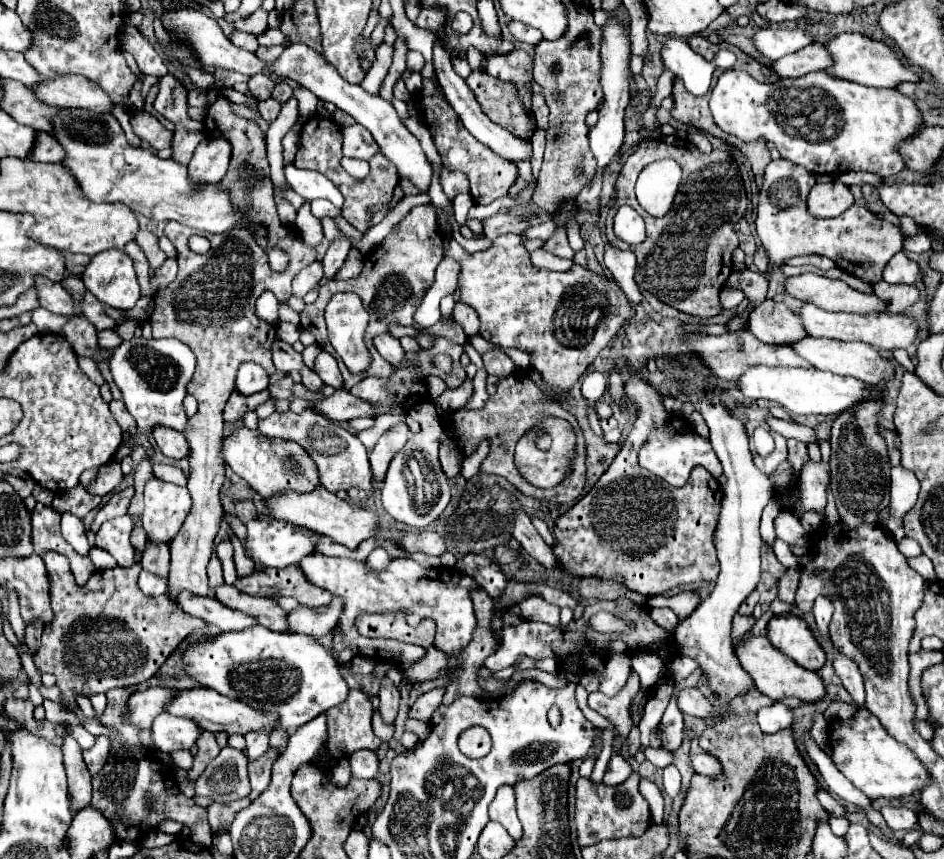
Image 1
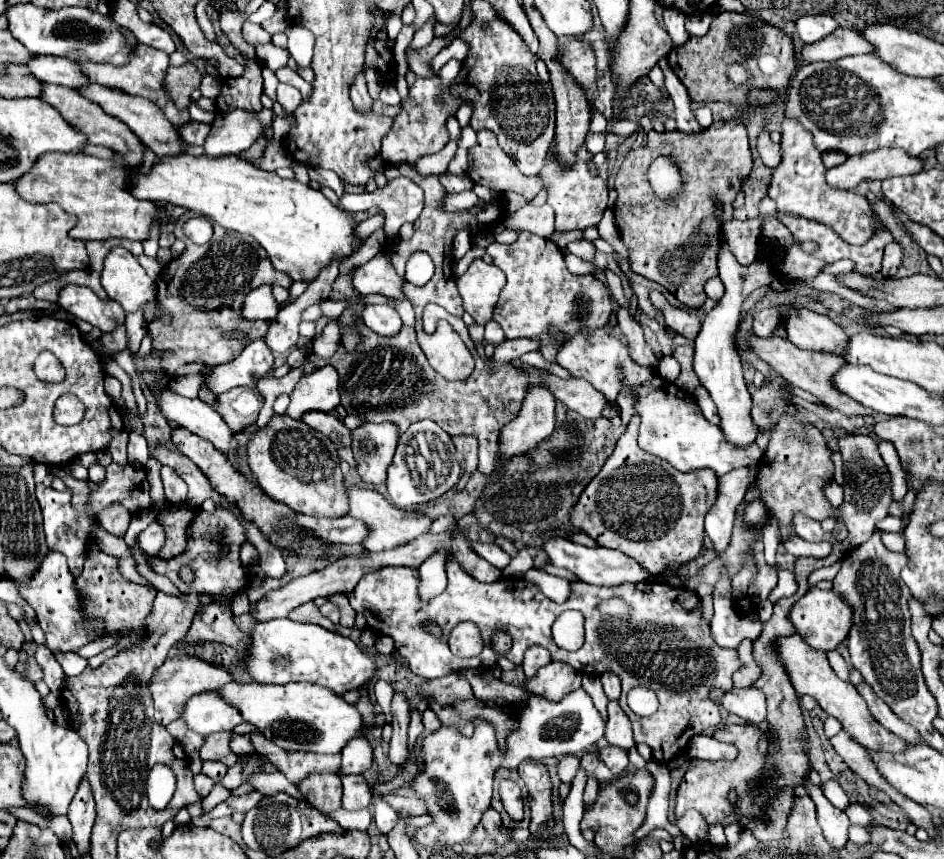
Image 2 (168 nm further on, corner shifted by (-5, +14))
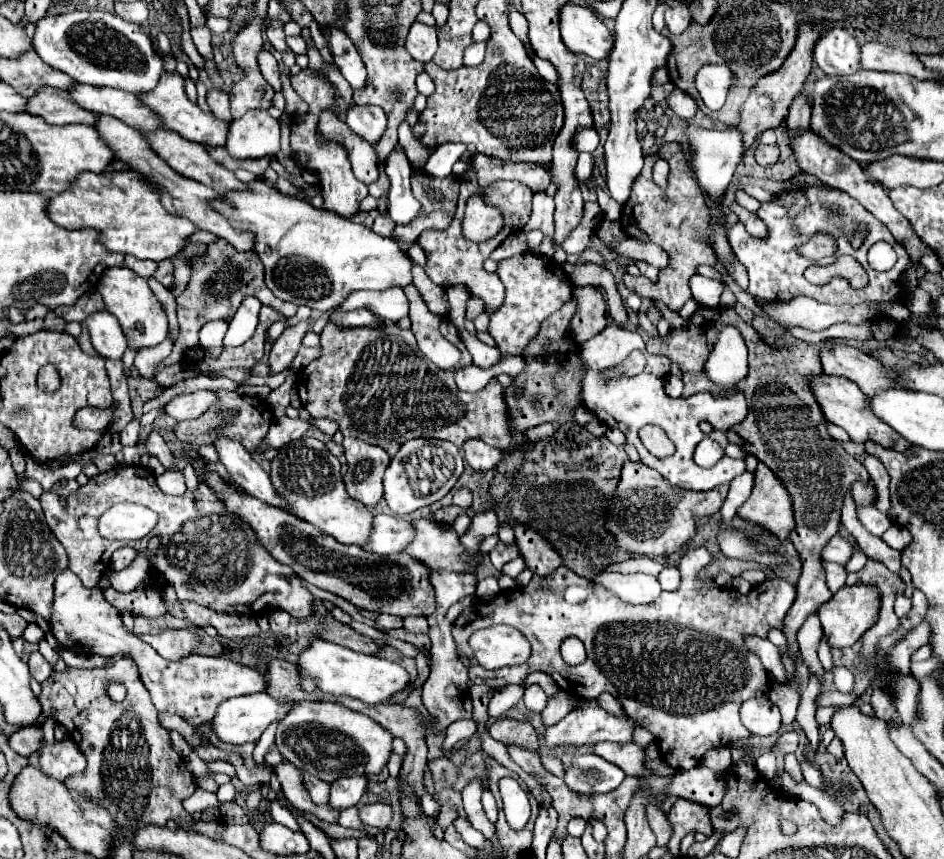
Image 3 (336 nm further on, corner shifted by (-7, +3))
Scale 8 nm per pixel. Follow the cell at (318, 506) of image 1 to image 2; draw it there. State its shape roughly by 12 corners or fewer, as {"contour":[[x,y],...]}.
{"contour":[[349,487],[349,515],[367,521],[367,551],[405,545],[433,519],[381,493]]}

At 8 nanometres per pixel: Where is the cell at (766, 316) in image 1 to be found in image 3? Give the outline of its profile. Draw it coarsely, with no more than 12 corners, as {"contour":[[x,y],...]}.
{"contour":[[853,346],[821,348],[825,374],[867,396],[899,388],[873,356]]}

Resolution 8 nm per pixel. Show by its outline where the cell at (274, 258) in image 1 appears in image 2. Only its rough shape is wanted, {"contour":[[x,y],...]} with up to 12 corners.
{"contour":[[237,155],[135,169],[139,199],[253,235],[311,283],[361,245],[321,191]]}

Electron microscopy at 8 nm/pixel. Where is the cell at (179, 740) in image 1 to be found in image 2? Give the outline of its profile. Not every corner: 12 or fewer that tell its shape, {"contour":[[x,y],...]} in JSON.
{"contour":[[219,691],[197,693],[181,717],[211,735],[247,723]]}

